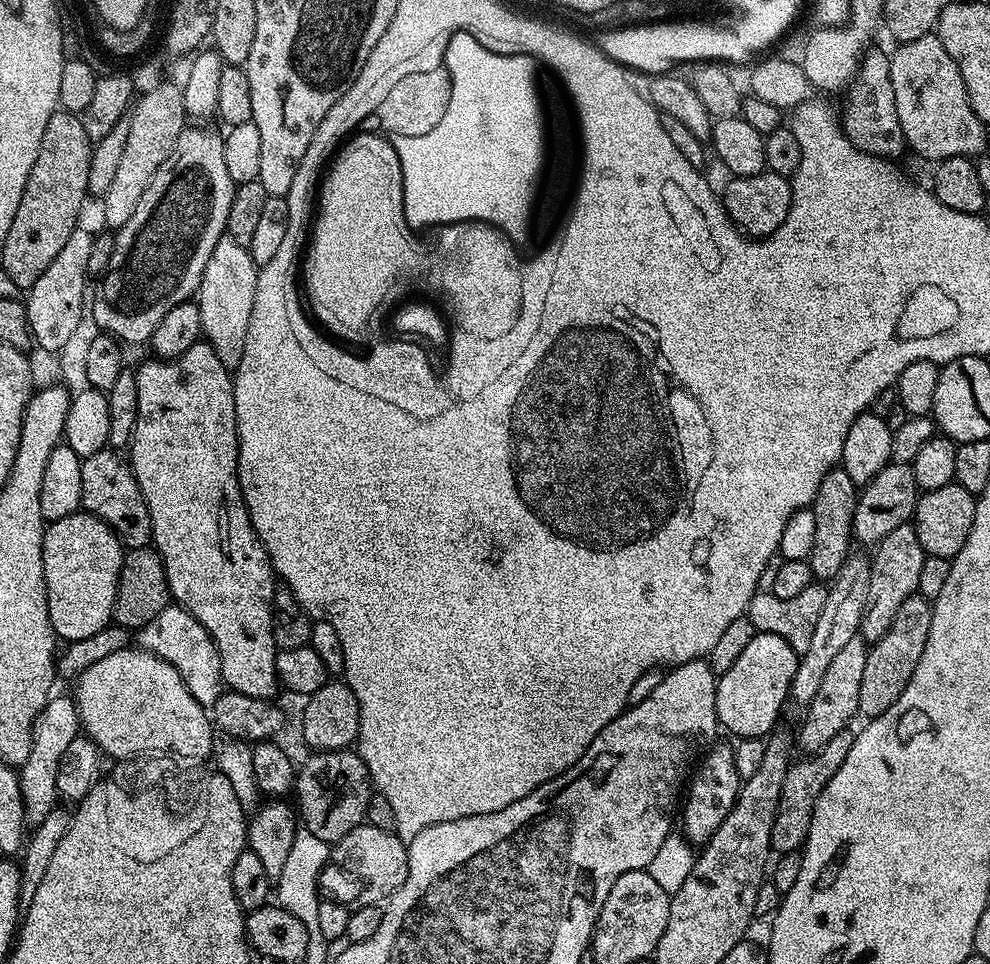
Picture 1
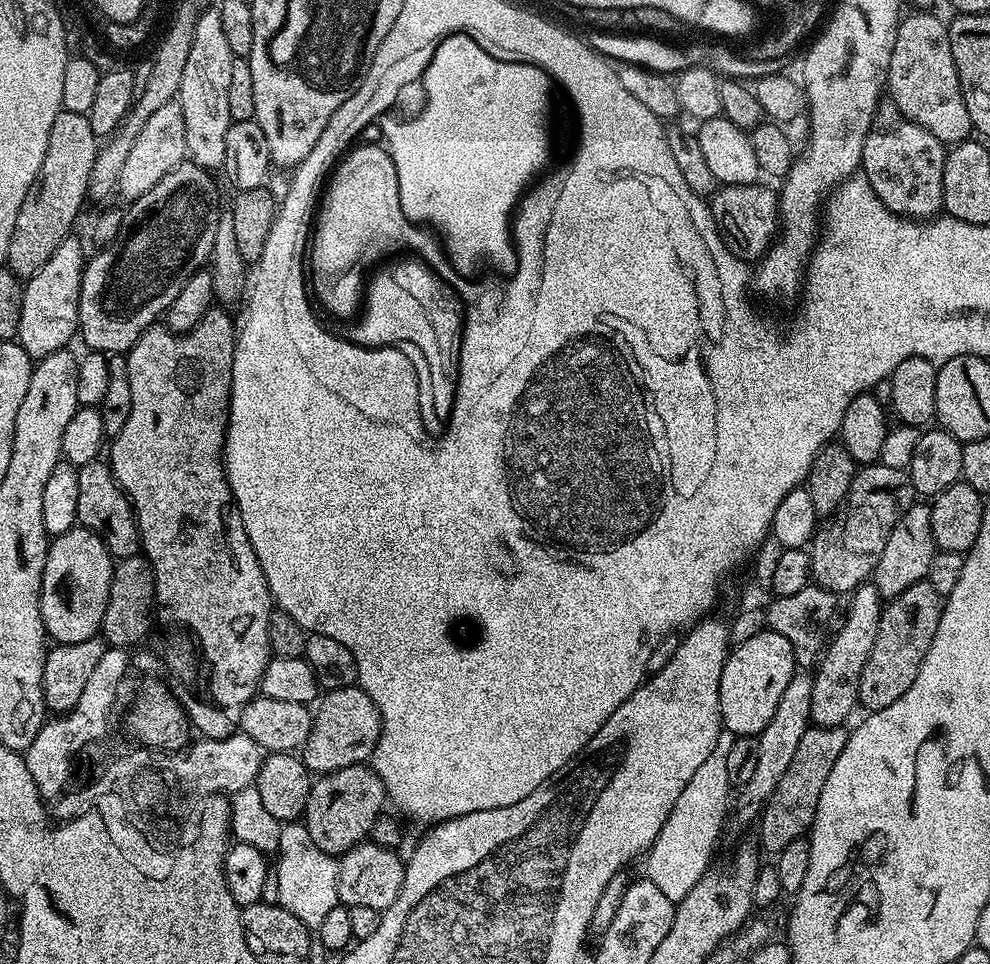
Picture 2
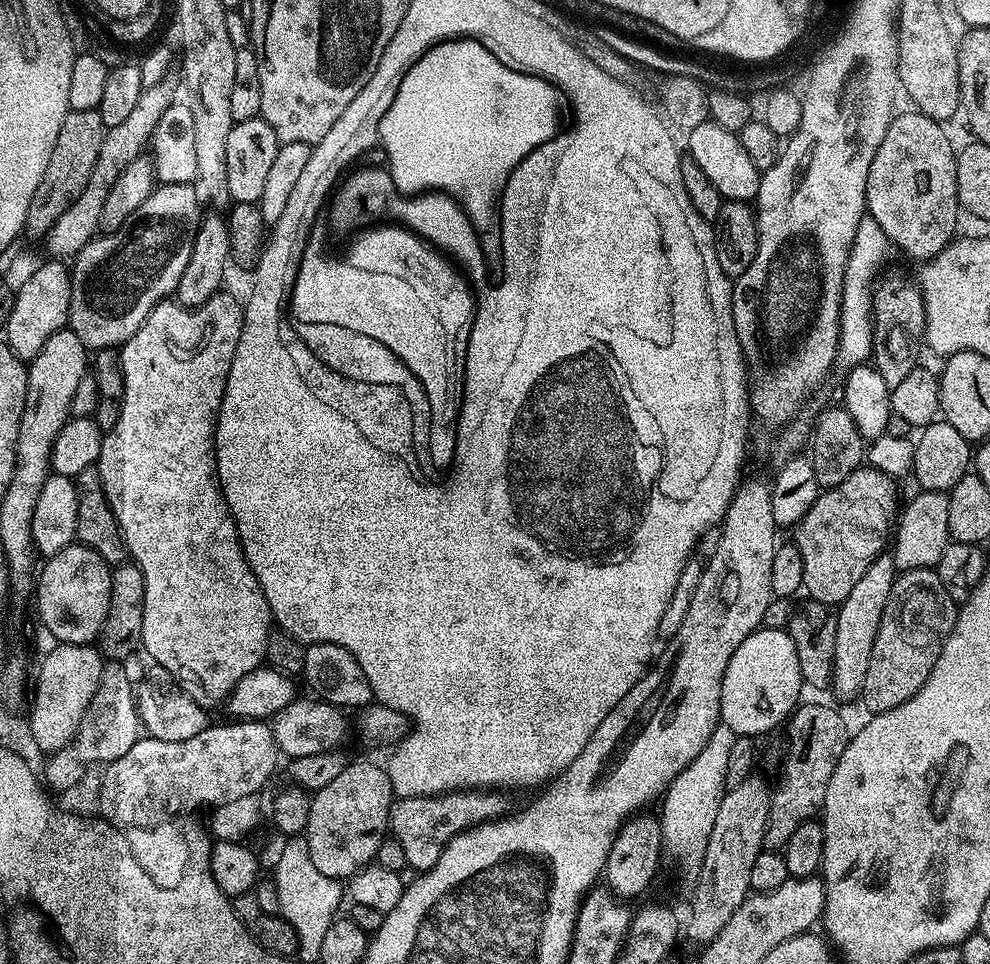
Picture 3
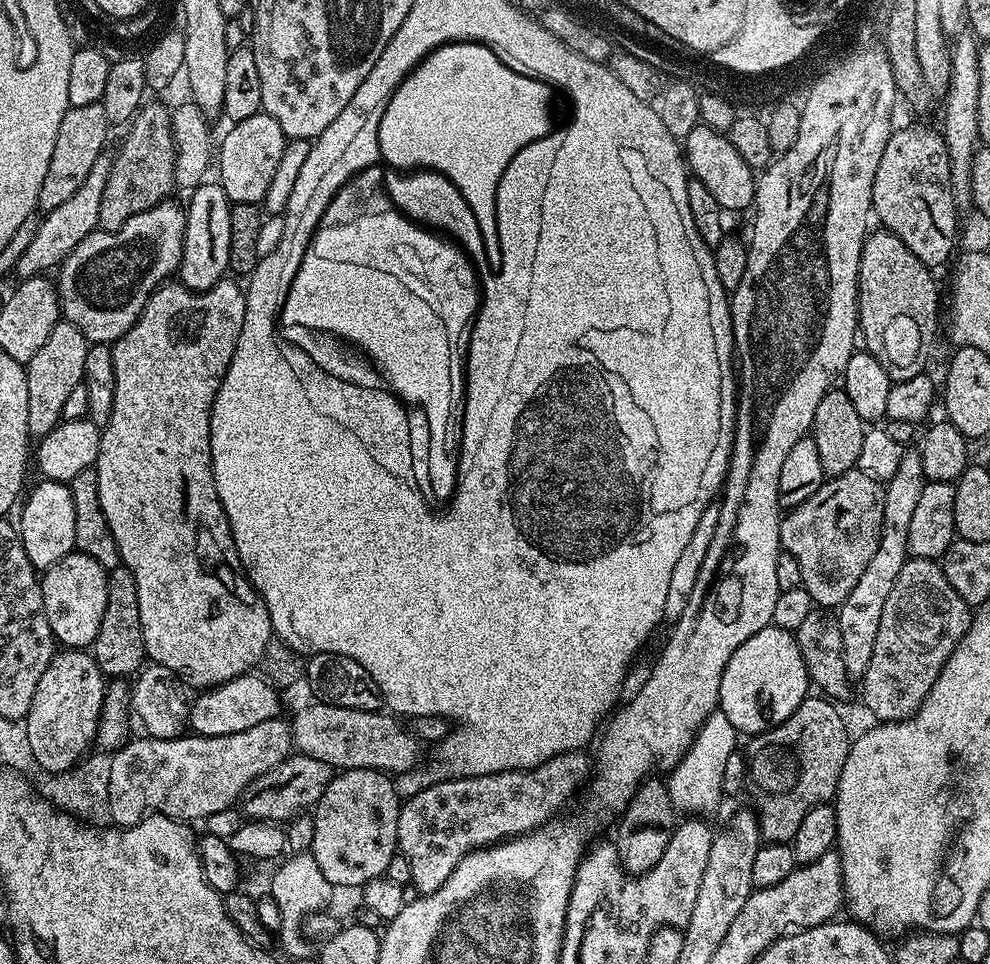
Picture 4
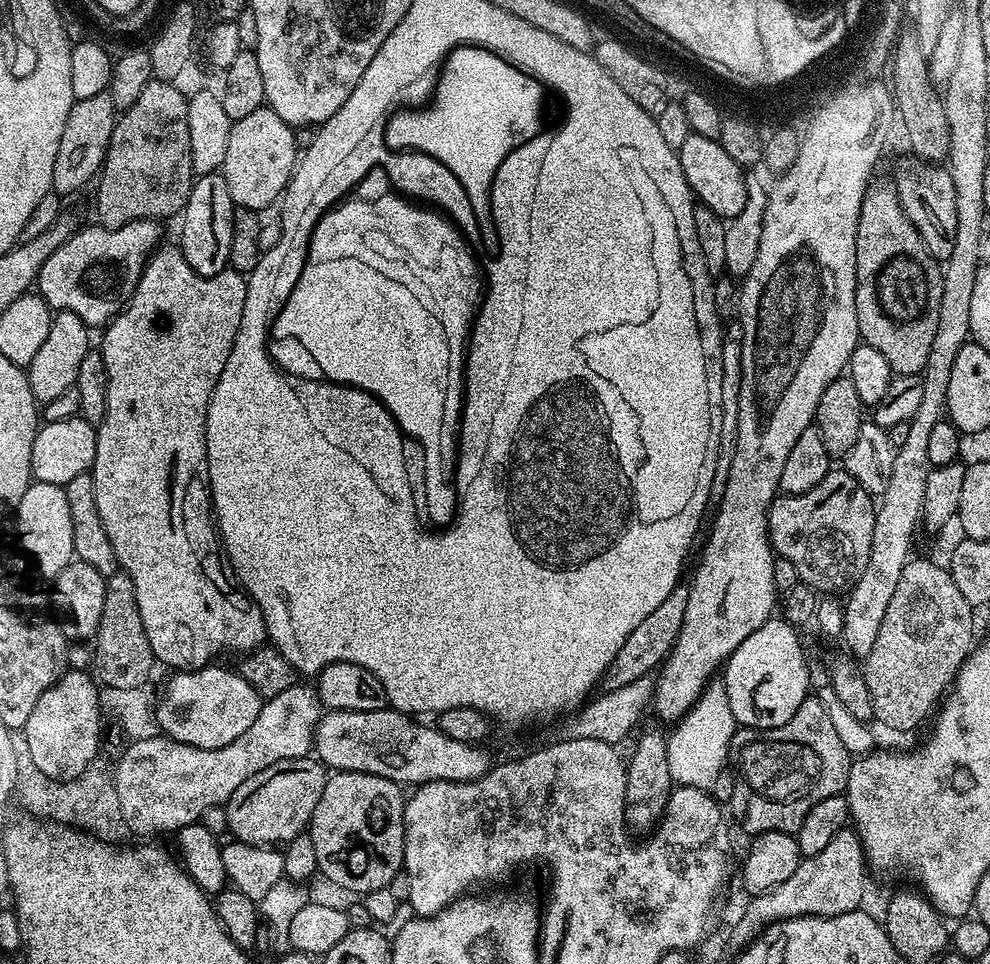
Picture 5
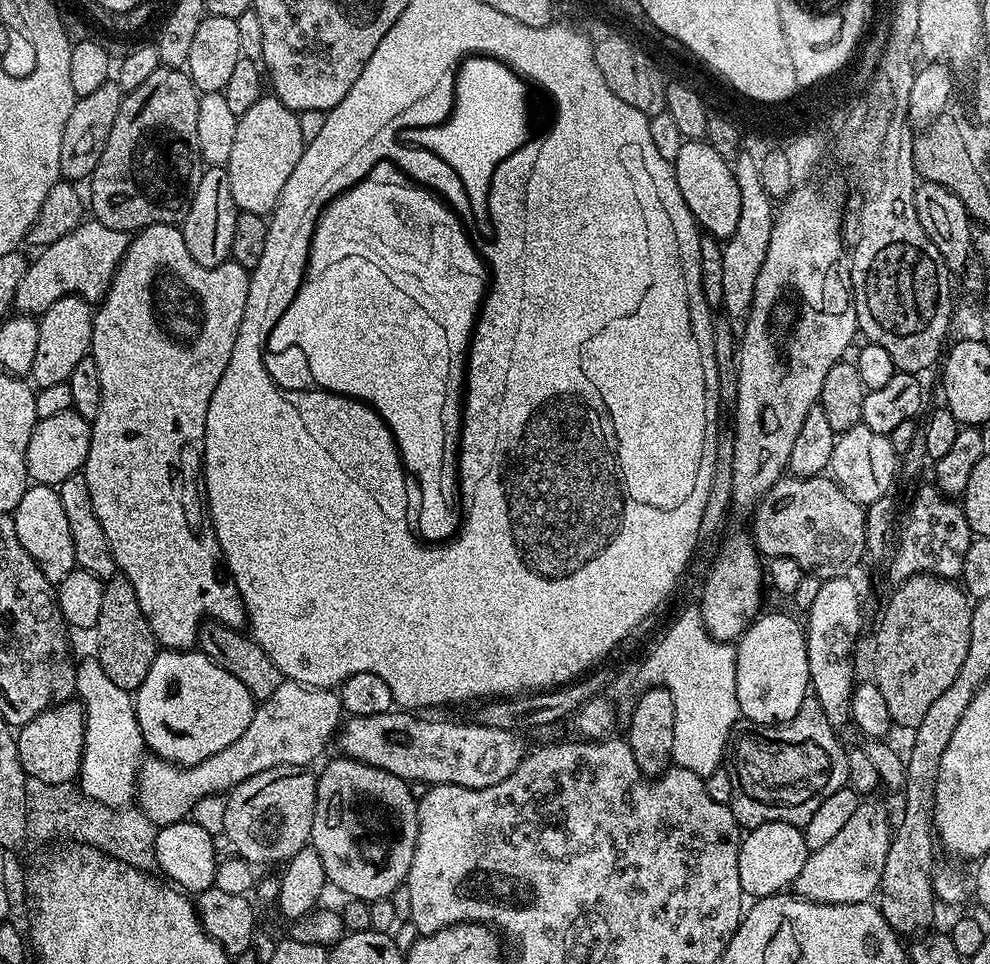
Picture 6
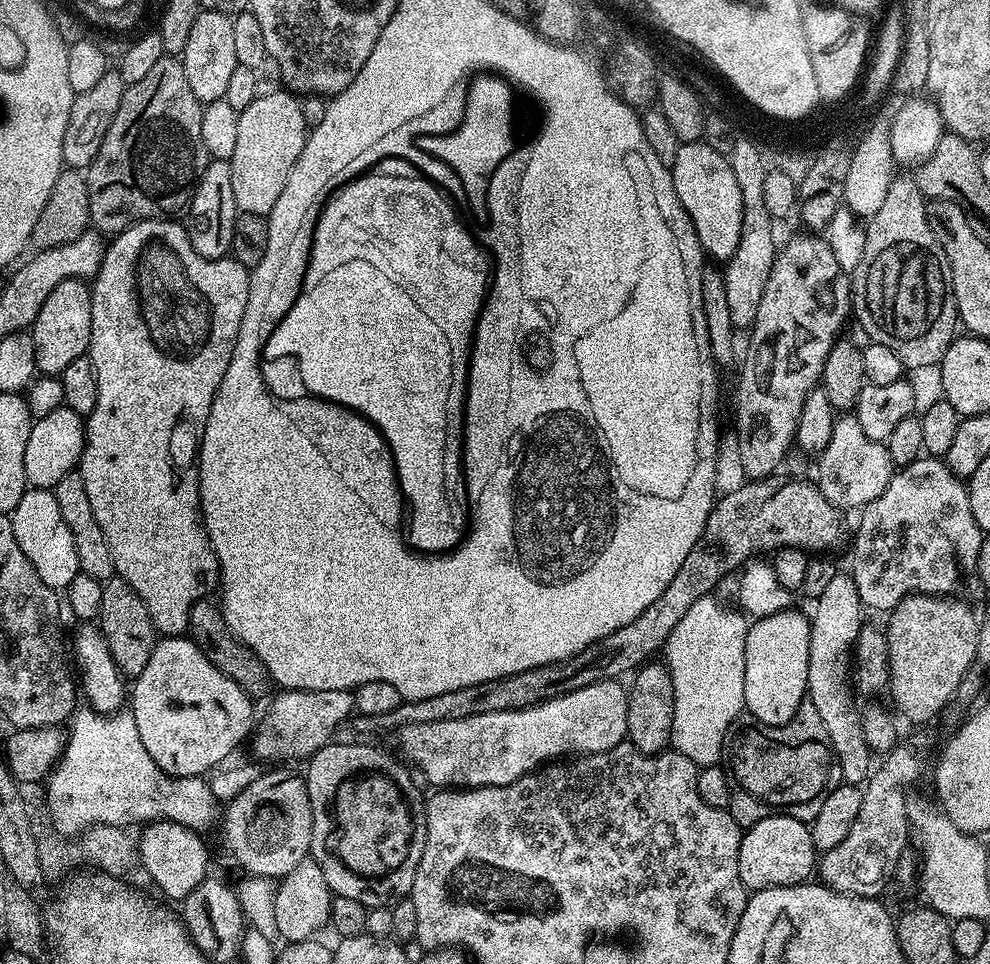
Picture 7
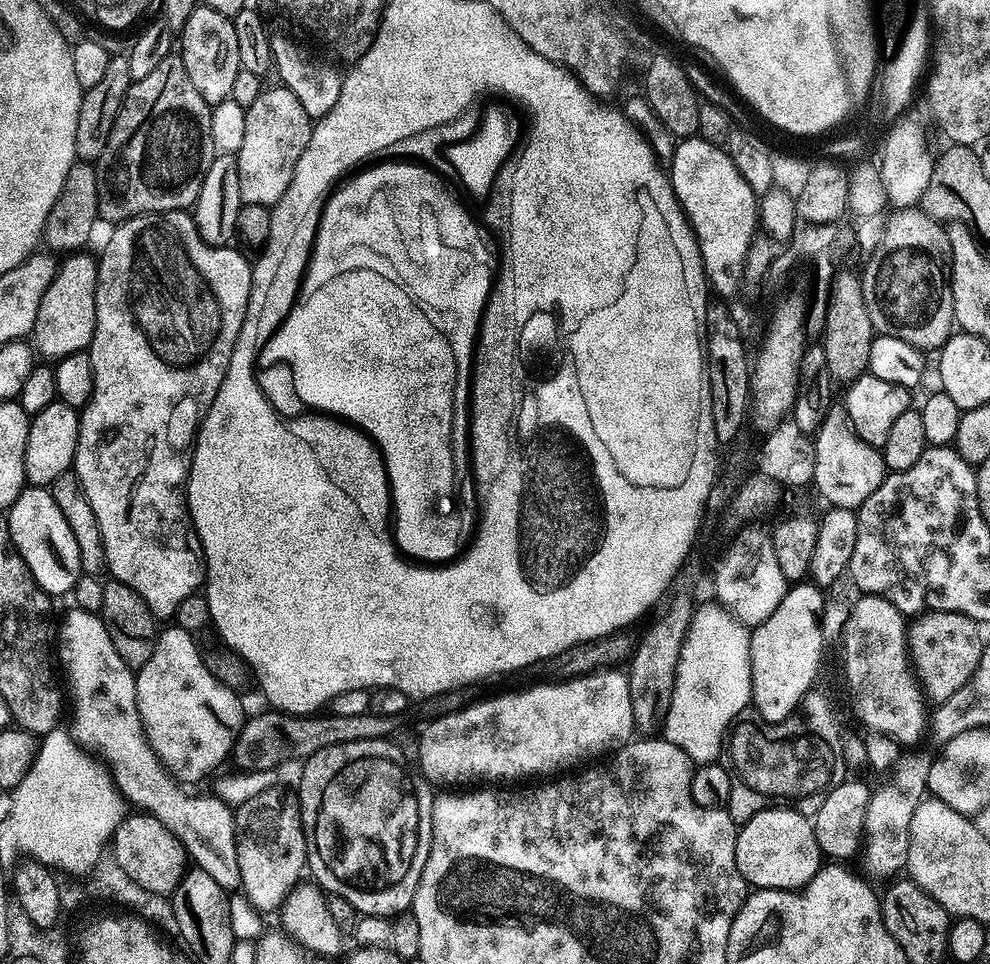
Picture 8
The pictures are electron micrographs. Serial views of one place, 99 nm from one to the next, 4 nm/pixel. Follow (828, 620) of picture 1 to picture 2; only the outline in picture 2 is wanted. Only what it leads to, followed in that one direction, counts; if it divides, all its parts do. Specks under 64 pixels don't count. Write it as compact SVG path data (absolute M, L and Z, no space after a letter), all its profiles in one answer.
M798 670L789 676L786 682L786 691L782 698L778 698L778 707L770 722L764 724L764 728L758 734L758 763L750 782L746 782L744 788L739 789L734 800L734 820L740 824L748 824L759 817L763 807L774 794L778 782L782 782L782 774L790 770L790 762L794 762L794 754L798 750L798 742L802 742L802 734L810 726L812 715L810 714L810 702L814 694L813 673L808 670Z

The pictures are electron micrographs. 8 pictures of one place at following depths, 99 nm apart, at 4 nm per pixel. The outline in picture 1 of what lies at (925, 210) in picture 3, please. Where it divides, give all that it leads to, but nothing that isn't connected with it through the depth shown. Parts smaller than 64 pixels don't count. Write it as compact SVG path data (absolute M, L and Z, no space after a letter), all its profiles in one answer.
M869 47L860 57L860 68L856 77L846 89L848 97L844 100L842 127L849 142L860 152L868 156L896 158L900 151L905 151L902 126L898 122L898 106L894 102L894 86L890 78L892 61L889 53L880 48Z

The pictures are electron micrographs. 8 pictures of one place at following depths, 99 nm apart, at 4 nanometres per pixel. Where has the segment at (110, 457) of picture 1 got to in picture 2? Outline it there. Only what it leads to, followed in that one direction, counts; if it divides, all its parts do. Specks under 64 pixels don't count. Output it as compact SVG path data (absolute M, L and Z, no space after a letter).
M97 458L89 464L79 465L78 474L78 514L79 527L88 528L106 546L108 553L116 560L141 555L140 531L136 525L136 511L128 501L128 495L120 489L111 467L103 459Z

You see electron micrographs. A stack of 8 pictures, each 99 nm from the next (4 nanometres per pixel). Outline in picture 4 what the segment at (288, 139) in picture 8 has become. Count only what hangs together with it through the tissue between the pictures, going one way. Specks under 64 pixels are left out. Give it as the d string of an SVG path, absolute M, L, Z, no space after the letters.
M263 110L242 122L232 124L229 129L224 141L221 144L219 141L218 144L218 183L232 204L259 205L273 191L272 183L276 180L276 171L284 160L284 131Z

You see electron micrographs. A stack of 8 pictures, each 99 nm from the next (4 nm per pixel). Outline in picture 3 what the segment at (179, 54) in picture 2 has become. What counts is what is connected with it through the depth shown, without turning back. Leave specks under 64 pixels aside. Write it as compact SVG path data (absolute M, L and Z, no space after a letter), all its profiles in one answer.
M169 70L162 79L154 82L154 86L142 90L142 98L138 98L138 106L133 106L131 113L122 123L105 131L102 138L102 150L98 150L98 162L94 162L94 170L90 170L90 182L86 182L86 190L82 190L82 194L78 194L78 198L74 202L70 202L70 207L66 209L66 214L62 214L62 218L58 218L58 222L48 231L46 244L52 247L51 255L53 257L75 258L91 240L96 239L100 232L102 206L106 202L106 194L110 194L110 189L113 188L114 182L118 182L118 174L122 174L122 170L126 170L126 166L130 166L130 162L141 159L145 155L154 130L158 126L160 119L162 119L162 114L166 114L168 107L177 103L176 91L179 93L181 88L181 77L177 73L175 76L175 71Z

